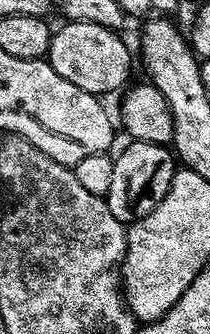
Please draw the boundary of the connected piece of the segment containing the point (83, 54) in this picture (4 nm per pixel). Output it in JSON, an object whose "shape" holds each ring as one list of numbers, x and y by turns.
{"shape":[[69,21,61,25,63,27,59,31,57,28,50,37,48,60,52,69,60,77,94,96,105,97,109,91,121,92,127,86,126,78,130,75,130,51,121,39,123,36,100,25]]}

